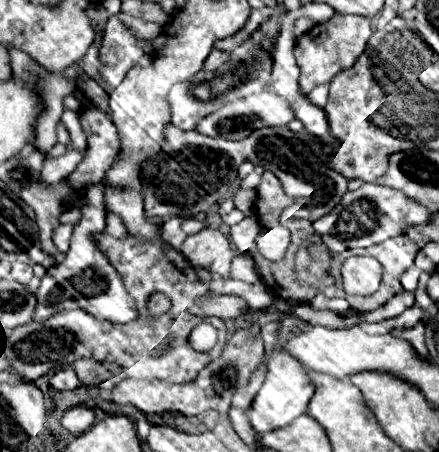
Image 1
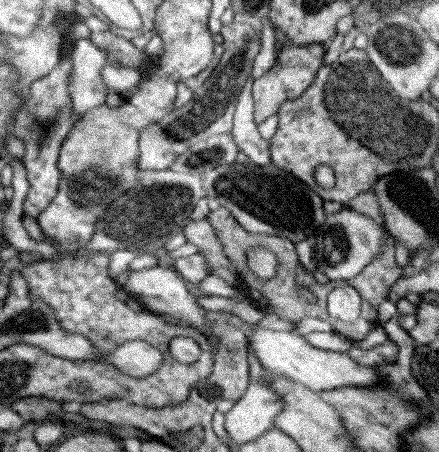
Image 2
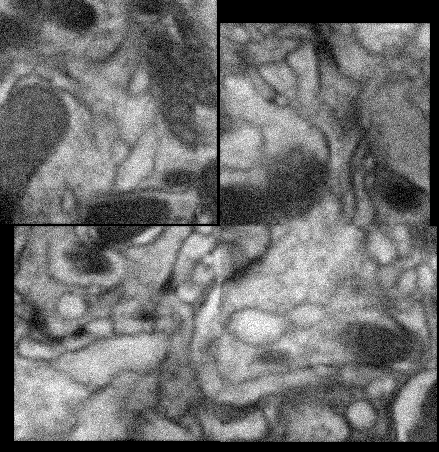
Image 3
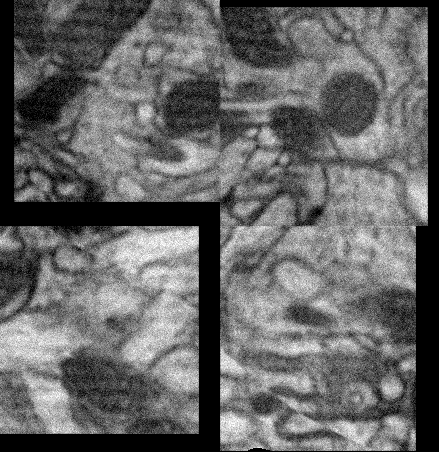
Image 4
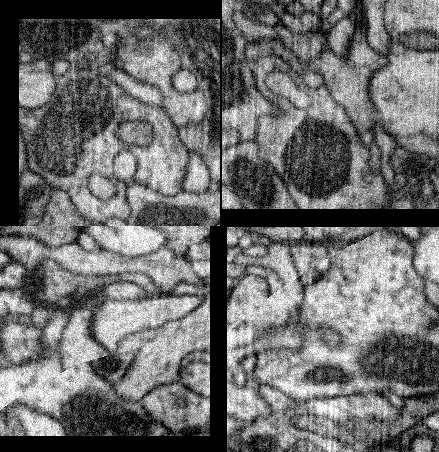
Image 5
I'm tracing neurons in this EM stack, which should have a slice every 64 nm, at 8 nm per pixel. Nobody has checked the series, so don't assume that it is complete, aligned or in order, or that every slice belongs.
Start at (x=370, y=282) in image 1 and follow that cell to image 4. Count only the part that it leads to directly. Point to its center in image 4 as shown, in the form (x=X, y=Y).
(x=129, y=188)

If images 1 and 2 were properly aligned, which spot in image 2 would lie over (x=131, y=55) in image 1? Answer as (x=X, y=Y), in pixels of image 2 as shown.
(x=95, y=88)

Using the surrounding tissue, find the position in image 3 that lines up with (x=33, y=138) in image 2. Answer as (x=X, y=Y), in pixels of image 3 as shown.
(x=351, y=132)

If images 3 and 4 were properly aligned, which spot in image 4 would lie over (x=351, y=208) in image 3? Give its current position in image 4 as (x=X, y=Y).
(x=398, y=128)

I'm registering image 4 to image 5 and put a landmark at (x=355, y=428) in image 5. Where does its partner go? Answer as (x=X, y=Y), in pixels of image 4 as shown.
(x=331, y=370)

